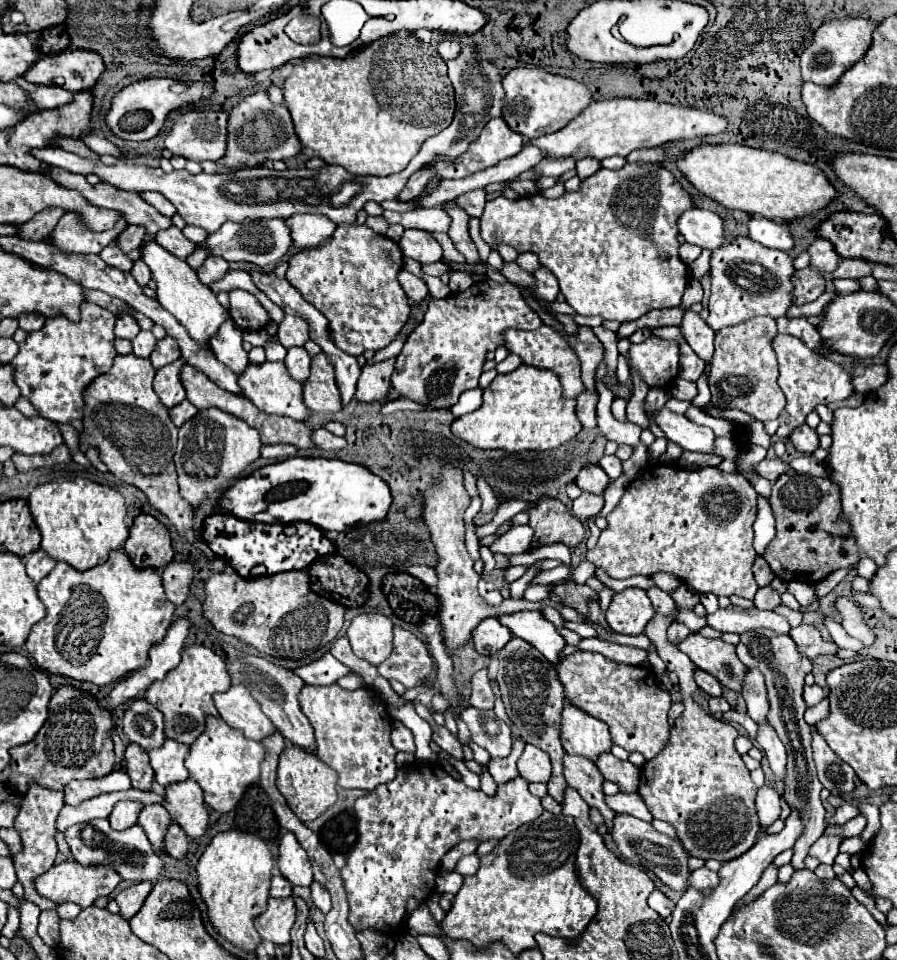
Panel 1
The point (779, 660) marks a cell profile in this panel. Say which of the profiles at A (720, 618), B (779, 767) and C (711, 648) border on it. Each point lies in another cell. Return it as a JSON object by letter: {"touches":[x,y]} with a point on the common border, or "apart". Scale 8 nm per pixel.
{"A":{"touches":[764,628]},"B":{"touches":[783,746]},"C":{"touches":[740,659]}}

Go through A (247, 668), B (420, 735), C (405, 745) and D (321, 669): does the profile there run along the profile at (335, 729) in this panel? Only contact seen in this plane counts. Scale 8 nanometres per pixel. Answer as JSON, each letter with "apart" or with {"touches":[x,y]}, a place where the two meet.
{"A":{"touches":[307,717]},"B":{"touches":[389,714]},"C":{"touches":[390,737]},"D":{"touches":[321,684]}}

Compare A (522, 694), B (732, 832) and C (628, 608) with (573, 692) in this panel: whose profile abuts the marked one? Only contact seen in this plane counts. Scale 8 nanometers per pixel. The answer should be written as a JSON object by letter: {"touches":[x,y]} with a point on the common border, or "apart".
{"A":{"touches":[561,682]},"B":{"touches":[662,746]},"C":"apart"}

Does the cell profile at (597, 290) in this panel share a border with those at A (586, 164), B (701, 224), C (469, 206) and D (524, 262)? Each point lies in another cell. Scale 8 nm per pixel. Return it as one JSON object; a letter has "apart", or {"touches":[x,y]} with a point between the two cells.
{"A":{"touches":[591,174]},"B":{"touches":[678,218]},"C":{"touches":[483,209]},"D":{"touches":[534,255]}}

